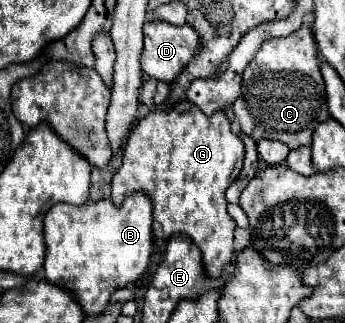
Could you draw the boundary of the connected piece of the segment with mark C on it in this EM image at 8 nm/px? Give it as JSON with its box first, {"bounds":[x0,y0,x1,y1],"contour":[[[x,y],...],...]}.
{"bounds":[233,26,329,150],"contour":[[[309,26],[285,38],[271,38],[263,42],[257,56],[243,72],[243,96],[233,104],[235,118],[241,132],[255,142],[261,138],[279,140],[291,150],[309,146],[317,124],[329,118],[325,82],[317,60],[317,44]]]}

